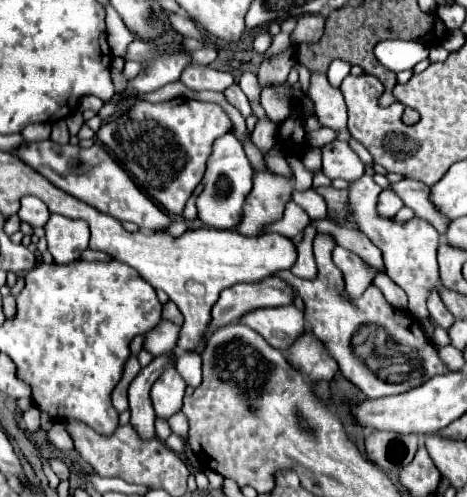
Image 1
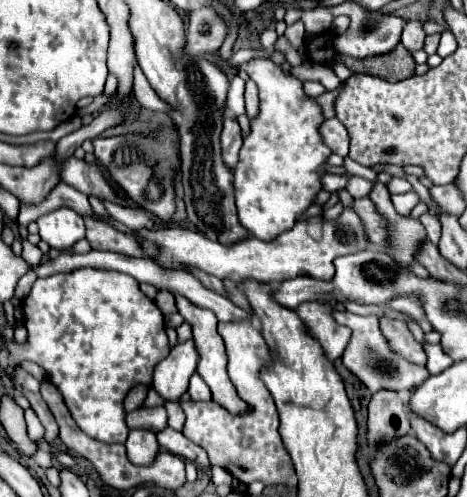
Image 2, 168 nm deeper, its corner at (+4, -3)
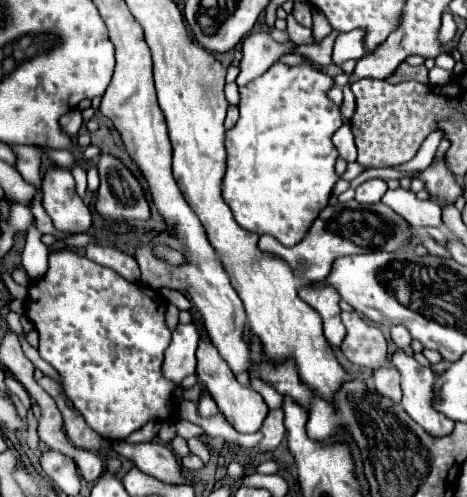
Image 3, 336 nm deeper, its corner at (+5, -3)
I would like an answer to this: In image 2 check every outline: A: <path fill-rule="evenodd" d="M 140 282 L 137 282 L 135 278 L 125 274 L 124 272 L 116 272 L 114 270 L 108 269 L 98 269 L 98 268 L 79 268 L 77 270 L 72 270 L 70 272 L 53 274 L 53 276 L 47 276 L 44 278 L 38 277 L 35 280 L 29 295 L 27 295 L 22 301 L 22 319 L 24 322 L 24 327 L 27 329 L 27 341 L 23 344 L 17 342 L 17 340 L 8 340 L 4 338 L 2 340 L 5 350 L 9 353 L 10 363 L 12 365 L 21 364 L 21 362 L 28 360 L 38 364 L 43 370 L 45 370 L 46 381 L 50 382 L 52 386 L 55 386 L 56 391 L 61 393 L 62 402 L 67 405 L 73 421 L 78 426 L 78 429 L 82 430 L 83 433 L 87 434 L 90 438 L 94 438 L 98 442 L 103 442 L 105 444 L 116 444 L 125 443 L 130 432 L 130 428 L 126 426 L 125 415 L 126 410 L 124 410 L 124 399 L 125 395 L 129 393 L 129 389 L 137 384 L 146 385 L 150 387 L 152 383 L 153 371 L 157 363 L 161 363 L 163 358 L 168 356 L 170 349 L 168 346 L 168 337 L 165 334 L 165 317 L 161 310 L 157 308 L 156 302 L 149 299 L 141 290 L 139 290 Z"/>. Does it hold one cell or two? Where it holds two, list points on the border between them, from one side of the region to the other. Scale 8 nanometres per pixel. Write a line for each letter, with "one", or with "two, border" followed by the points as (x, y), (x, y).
A: one

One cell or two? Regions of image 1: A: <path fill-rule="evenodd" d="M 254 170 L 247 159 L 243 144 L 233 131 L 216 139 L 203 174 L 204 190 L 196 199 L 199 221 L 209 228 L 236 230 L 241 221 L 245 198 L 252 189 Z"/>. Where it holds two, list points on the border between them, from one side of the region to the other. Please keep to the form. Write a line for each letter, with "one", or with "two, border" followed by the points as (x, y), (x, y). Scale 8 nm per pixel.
A: one

